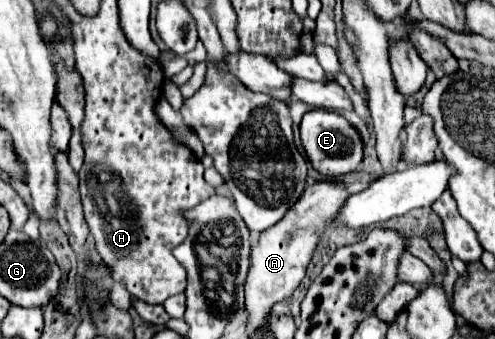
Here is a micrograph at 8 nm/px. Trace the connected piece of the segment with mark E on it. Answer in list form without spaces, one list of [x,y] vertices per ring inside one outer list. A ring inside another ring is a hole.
[[[322,109],[308,111],[300,123],[300,139],[302,139],[302,147],[306,151],[308,161],[322,175],[342,177],[358,169],[362,161],[362,139],[358,131],[342,115],[334,111],[322,111]]]

